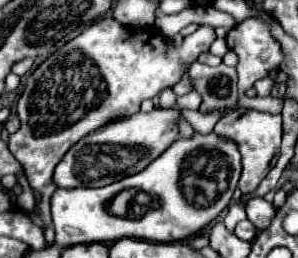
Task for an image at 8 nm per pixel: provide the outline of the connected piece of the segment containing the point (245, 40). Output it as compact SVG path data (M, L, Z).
M248 18L226 34L228 48L238 54L238 88L244 94L256 80L266 78L282 62L282 48L262 18Z

